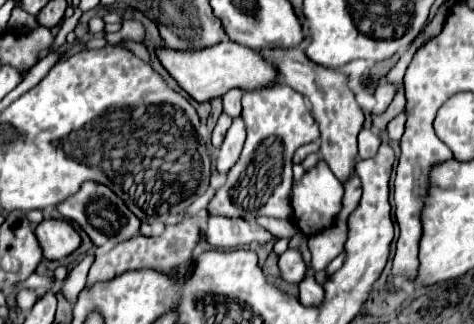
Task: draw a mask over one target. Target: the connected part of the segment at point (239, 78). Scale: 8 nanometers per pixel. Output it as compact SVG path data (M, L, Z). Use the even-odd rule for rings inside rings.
M223 40L217 46L197 50L197 52L177 52L171 48L157 50L157 56L161 64L167 68L167 72L177 80L177 84L189 92L197 102L211 100L215 96L227 94L231 88L239 88L243 92L255 92L263 88L271 88L279 82L279 72L275 70L275 64L265 60L259 52L249 50L245 46L239 46L231 40Z

